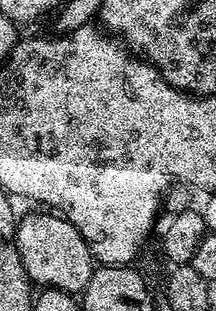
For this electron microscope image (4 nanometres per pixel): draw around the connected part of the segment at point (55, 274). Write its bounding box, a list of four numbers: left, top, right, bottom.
[16,210,94,294]

